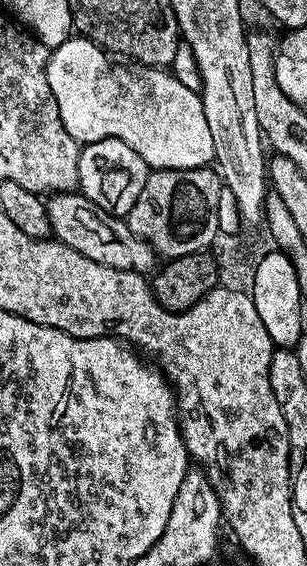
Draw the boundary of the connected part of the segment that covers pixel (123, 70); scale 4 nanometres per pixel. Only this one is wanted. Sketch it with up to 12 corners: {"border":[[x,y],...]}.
{"border":[[71,35],[46,74],[64,129],[151,169],[214,161],[202,98]]}

